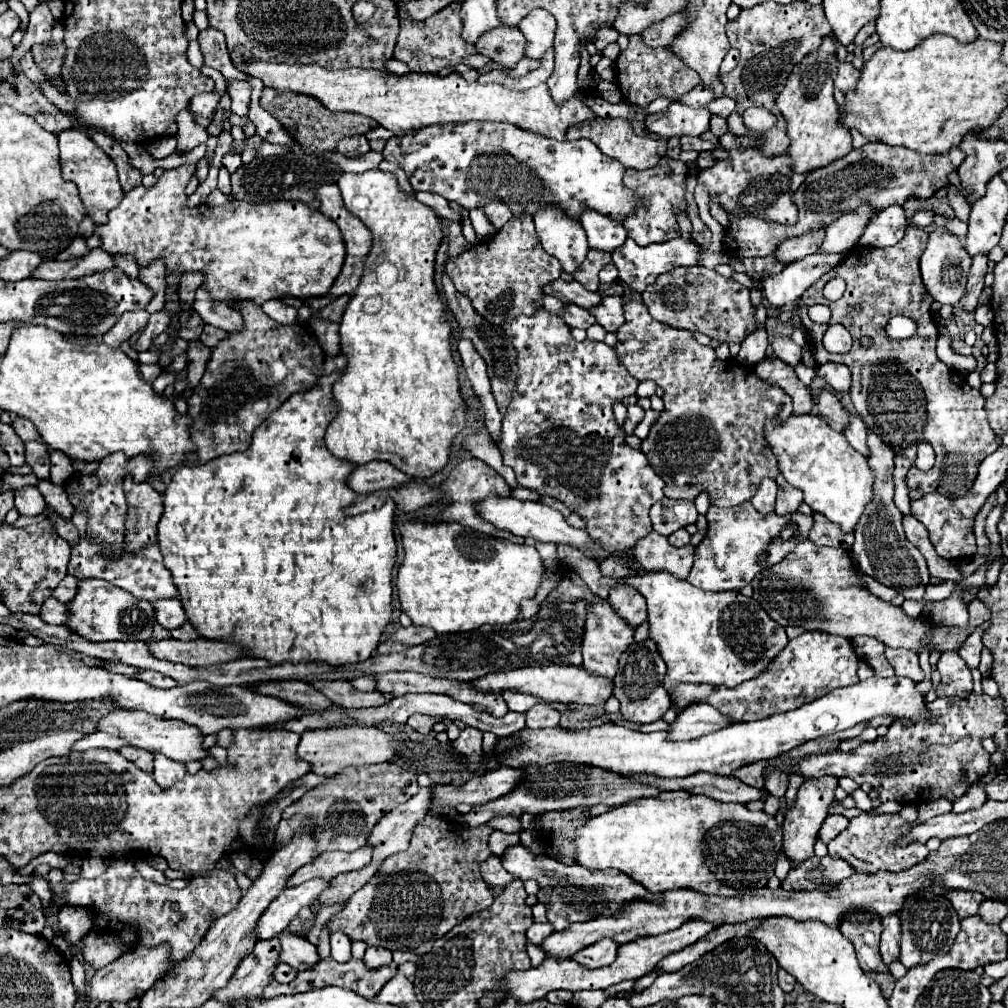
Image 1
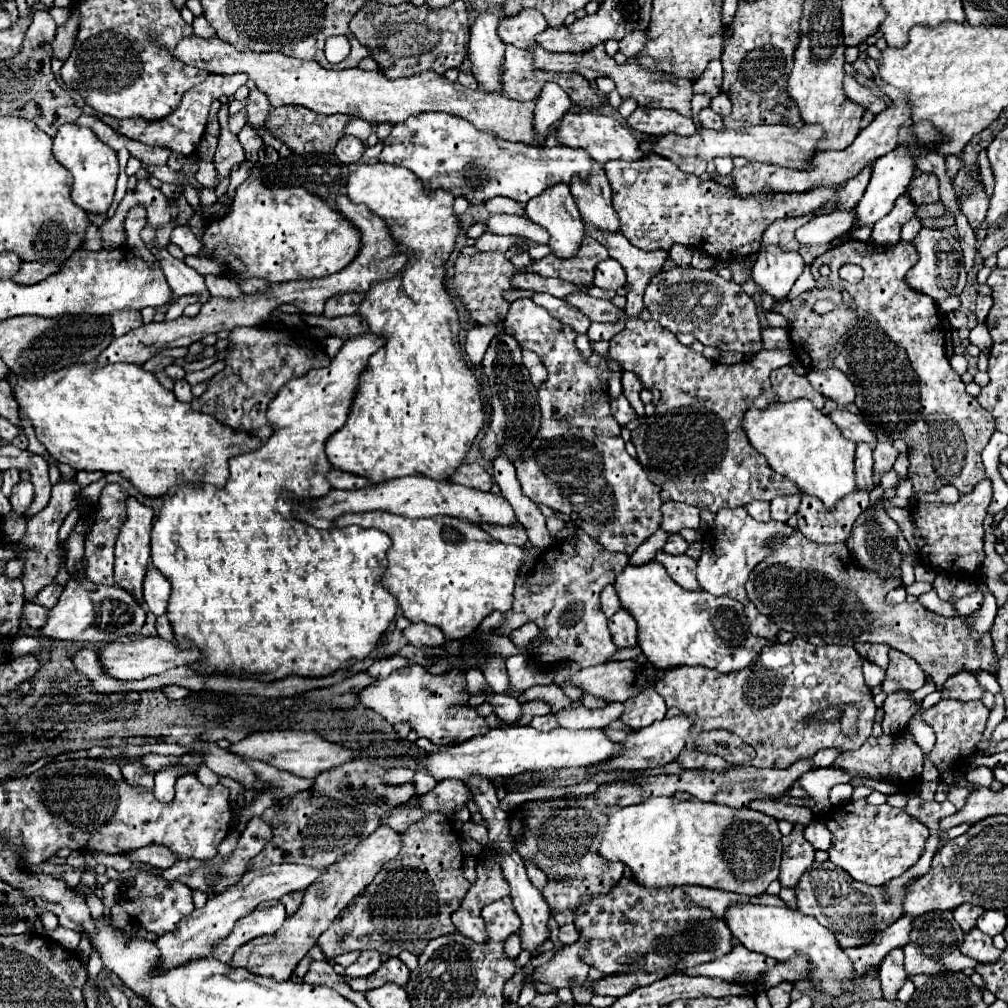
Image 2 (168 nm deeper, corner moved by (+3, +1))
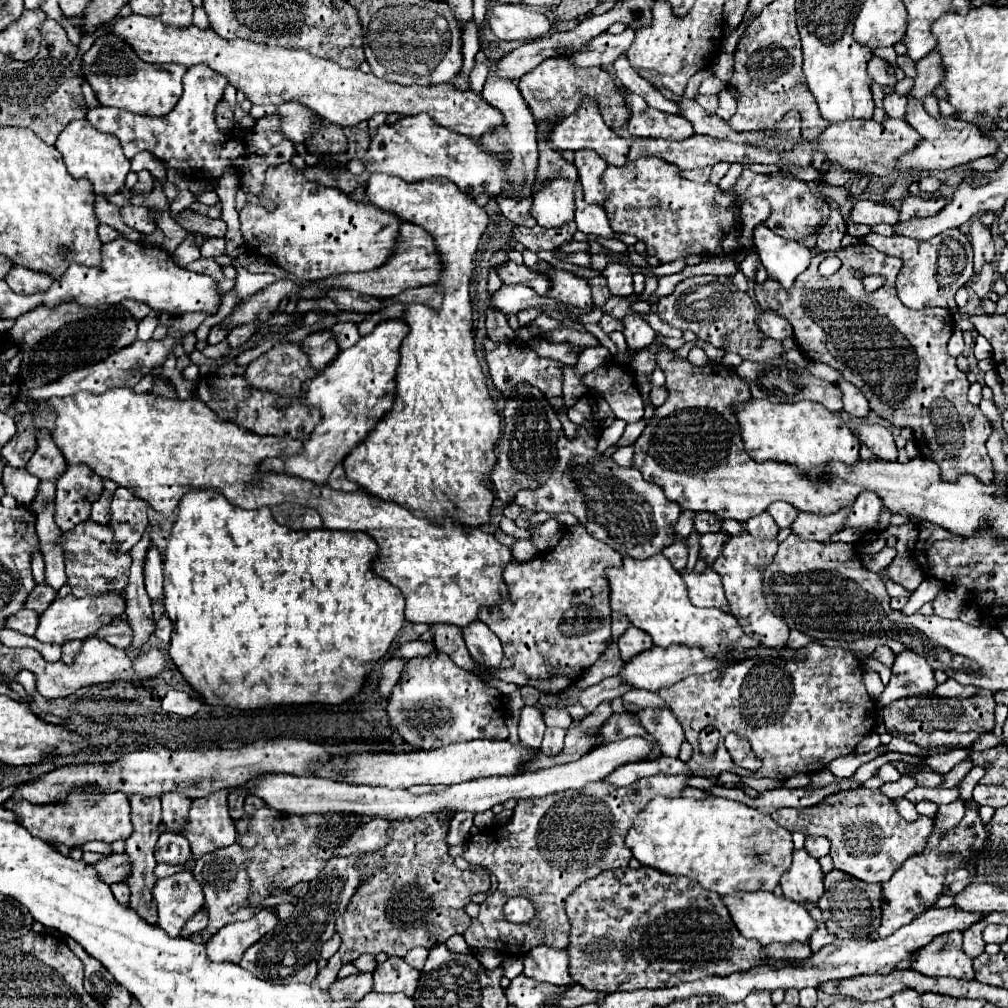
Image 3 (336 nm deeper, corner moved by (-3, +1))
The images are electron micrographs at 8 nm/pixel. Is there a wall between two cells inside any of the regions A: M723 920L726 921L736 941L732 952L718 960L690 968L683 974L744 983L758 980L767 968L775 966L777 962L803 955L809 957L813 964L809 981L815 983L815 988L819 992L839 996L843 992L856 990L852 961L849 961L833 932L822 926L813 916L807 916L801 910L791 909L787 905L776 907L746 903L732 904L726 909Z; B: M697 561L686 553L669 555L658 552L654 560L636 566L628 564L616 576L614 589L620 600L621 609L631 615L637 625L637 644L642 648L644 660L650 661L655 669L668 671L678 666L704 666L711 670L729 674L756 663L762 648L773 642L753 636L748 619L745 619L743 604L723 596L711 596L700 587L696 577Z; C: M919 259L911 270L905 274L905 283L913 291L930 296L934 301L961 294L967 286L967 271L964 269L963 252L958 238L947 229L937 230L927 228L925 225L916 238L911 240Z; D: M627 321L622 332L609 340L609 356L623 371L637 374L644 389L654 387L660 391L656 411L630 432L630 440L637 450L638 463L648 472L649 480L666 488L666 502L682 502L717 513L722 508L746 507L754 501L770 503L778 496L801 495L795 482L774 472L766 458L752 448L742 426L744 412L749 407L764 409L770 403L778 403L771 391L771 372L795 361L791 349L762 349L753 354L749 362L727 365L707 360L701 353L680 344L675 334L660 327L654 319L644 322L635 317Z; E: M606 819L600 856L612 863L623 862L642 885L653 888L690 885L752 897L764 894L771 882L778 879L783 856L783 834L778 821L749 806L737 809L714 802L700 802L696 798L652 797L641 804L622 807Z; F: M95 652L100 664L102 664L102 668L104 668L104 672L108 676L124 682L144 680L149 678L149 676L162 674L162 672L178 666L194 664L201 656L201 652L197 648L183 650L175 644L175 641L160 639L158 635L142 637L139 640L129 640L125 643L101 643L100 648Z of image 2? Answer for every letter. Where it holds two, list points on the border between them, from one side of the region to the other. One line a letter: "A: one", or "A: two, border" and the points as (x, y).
A: two, border (736, 942), (741, 943), (752, 951), (764, 953), (777, 961)
B: two, border (654, 559), (681, 587), (692, 591), (702, 590)
C: one
D: one
E: one
F: one

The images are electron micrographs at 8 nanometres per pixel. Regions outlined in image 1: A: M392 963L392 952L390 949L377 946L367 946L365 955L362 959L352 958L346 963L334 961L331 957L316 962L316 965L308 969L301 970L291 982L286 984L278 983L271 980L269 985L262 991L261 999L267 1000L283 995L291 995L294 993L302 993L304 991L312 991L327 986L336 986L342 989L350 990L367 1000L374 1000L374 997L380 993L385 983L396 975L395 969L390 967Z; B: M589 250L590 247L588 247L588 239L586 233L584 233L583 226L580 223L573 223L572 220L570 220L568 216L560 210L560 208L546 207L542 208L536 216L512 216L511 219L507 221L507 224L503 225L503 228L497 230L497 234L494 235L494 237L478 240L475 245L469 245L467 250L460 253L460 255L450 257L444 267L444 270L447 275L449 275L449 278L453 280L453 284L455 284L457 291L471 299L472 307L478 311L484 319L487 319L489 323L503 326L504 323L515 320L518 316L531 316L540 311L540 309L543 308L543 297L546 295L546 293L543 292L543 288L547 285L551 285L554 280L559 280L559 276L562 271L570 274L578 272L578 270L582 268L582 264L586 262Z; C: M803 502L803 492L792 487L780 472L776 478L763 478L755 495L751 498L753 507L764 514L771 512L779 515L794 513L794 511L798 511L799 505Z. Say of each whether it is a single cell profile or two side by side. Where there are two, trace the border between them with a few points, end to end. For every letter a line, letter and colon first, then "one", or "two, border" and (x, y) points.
A: two, border (362, 959), (371, 968), (389, 965)
B: two, border (532, 216), (533, 227), (539, 244), (554, 258), (562, 270)
C: two, border (776, 478), (775, 482), (778, 492), (775, 496), (774, 511)

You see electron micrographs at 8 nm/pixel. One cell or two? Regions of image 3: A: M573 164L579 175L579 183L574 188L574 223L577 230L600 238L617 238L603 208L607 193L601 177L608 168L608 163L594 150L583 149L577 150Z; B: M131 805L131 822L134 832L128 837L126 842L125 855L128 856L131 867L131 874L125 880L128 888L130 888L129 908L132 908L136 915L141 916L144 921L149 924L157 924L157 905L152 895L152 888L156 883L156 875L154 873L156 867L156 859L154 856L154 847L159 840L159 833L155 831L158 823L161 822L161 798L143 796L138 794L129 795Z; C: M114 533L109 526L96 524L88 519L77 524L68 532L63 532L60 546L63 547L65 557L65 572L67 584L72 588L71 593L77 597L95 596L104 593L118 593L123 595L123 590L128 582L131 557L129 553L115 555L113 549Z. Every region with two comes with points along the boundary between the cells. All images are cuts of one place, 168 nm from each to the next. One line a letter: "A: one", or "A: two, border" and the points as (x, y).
A: two, border (580, 182), (583, 199), (588, 203), (595, 203), (602, 207)
B: one
C: one

